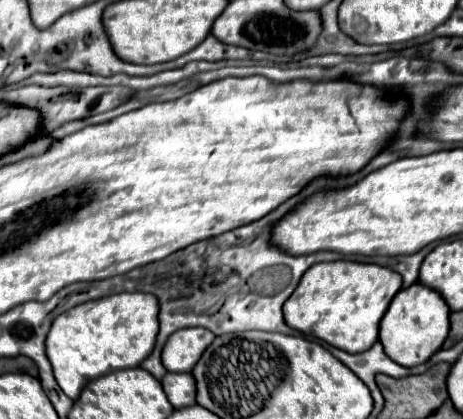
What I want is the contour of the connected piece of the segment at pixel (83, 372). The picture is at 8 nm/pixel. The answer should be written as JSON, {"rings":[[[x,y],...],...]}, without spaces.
{"rings":[[[117,293],[77,305],[59,315],[47,335],[53,375],[69,399],[77,399],[87,381],[117,369],[141,365],[153,351],[159,331],[159,301],[149,293]]]}

